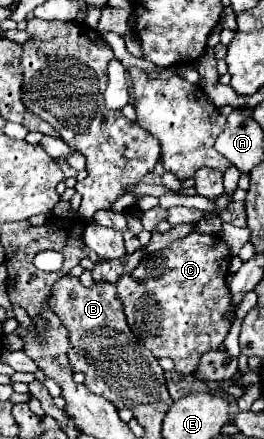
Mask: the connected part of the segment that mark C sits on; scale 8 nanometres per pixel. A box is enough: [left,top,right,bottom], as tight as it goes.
[115,232,231,374]

